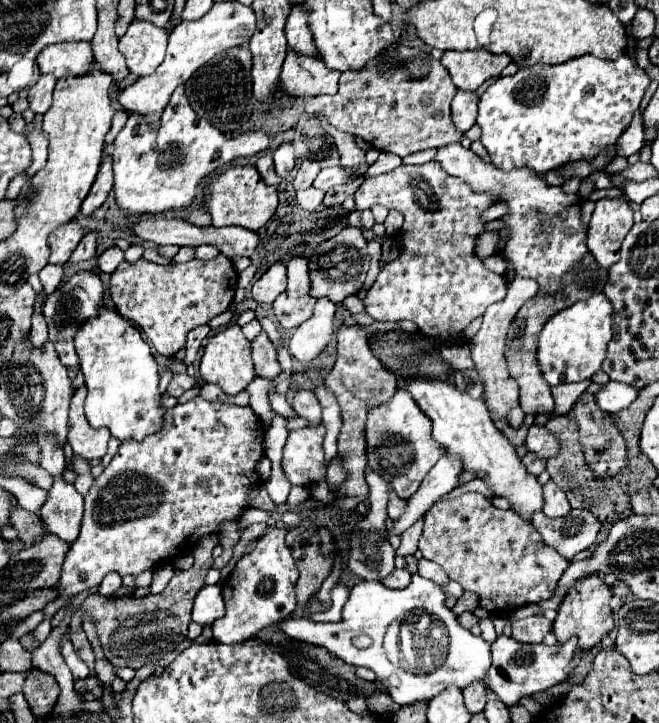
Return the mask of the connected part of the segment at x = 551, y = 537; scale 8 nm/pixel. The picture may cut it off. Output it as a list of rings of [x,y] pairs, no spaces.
[[[572,509],[562,519],[548,519],[540,511],[532,517],[532,525],[542,533],[544,543],[566,559],[592,547],[600,531],[600,521],[586,509]]]

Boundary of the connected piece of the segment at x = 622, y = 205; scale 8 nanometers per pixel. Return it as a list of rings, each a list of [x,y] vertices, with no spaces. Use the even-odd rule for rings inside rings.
[[[626,197],[620,199],[600,199],[592,213],[588,229],[588,249],[596,257],[598,265],[608,269],[620,257],[620,245],[626,233],[632,229],[634,211],[630,209]]]

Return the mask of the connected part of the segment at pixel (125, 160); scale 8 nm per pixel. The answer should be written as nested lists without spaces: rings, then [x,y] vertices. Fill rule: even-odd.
[[[178,87],[164,109],[158,129],[150,129],[140,115],[130,115],[124,129],[112,145],[114,191],[120,209],[136,215],[160,215],[170,209],[190,207],[198,185],[212,171],[234,159],[260,157],[268,147],[268,135],[262,131],[240,137],[224,137],[206,119],[200,119],[190,107],[184,87]]]

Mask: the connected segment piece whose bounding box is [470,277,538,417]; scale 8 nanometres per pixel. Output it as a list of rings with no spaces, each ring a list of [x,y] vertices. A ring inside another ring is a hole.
[[[514,277],[508,285],[506,297],[502,301],[494,303],[492,307],[488,307],[488,311],[484,313],[484,323],[482,323],[480,331],[470,339],[472,359],[476,363],[476,371],[482,377],[482,383],[484,383],[484,403],[492,415],[506,417],[508,411],[518,403],[518,383],[510,377],[510,371],[506,365],[506,333],[508,333],[510,321],[514,321],[518,309],[528,299],[532,299],[536,293],[538,293],[536,281],[530,281],[528,277]]]

